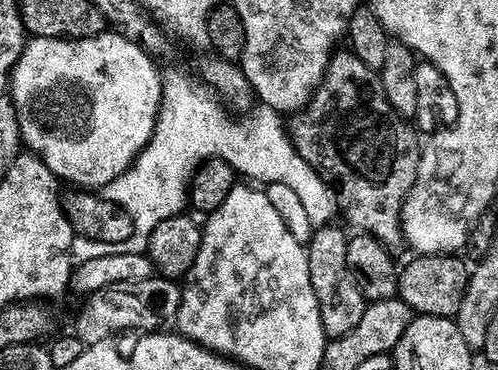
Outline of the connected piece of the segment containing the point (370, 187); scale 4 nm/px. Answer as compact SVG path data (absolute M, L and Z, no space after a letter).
M332 52L331 62L323 72L318 88L311 94L307 104L290 118L289 136L301 159L305 159L309 167L318 169L333 186L335 197L339 201L339 213L352 225L352 230L376 237L395 255L405 245L401 224L403 198L415 182L421 141L418 141L420 138L416 130L395 112L389 99L385 99L378 72L361 63L356 53L339 52Z

